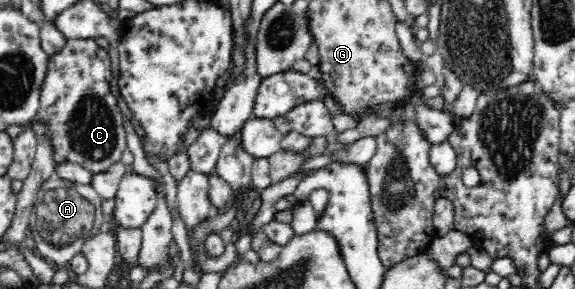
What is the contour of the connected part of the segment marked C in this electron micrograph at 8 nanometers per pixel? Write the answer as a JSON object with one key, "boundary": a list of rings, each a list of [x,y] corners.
{"boundary":[[[94,38],[67,40],[60,51],[51,55],[48,72],[41,88],[40,108],[34,119],[44,121],[48,125],[50,131],[48,135],[53,142],[56,163],[71,161],[95,174],[121,161],[123,152],[127,150],[127,132],[125,132],[123,116],[117,107],[119,98],[111,91],[114,68],[115,61],[111,50],[101,48]]]}

